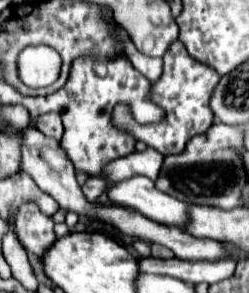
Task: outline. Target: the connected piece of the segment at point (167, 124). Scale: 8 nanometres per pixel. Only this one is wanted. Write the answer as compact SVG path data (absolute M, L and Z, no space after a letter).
M174 41L172 47L168 49L168 53L164 55L162 77L152 85L150 97L148 97L152 103L156 103L158 107L164 109L164 113L166 113L164 119L158 123L152 123L152 125L140 125L134 121L130 107L118 103L114 107L114 123L112 125L118 131L126 131L136 141L142 141L148 147L160 151L164 157L182 153L188 139L204 133L212 125L214 113L210 109L210 99L214 95L218 81L220 81L220 75L216 73L216 69L212 69L212 67L208 67L196 59L192 61L192 57L184 49L184 45L180 41Z

